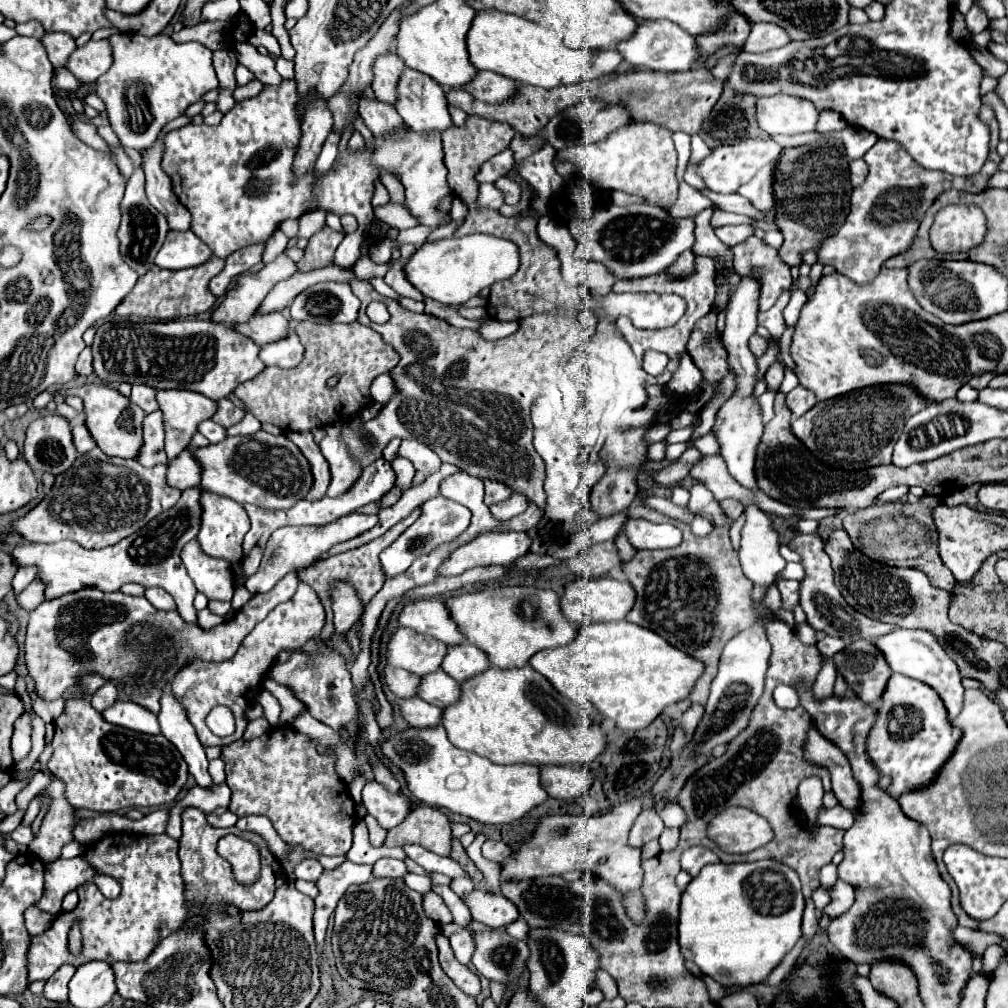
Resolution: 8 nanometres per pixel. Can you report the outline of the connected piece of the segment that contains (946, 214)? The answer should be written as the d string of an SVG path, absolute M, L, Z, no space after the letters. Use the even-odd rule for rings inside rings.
M948 205L935 216L931 226L931 246L937 252L967 252L981 244L985 236L985 216L977 206Z

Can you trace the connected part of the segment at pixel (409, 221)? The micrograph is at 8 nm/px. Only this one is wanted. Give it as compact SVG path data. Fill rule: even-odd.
M389 202L389 204L381 206L381 208L375 208L375 216L377 216L379 220L387 222L389 226L397 228L397 230L413 228L413 226L419 224L419 220L413 218L409 210L405 210L405 208L399 206L399 204L393 204L393 202Z

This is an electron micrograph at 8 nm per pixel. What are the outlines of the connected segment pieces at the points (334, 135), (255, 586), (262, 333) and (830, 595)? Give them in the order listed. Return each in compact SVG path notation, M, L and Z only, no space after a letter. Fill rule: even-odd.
M331 131L315 164L317 176L327 172L327 170L329 170L329 168L333 165L333 162L335 162L338 154L339 141L340 133Z
M355 512L355 514L343 516L343 518L335 520L335 522L329 522L325 526L285 526L285 528L277 530L277 532L273 532L273 536L267 542L267 548L265 548L265 554L263 554L259 570L251 578L247 578L245 588L251 594L269 592L277 584L277 580L281 580L287 572L293 572L293 570L299 570L299 568L307 566L319 554L327 552L333 544L345 542L349 538L355 538L361 532L373 528L377 522L378 516L373 516L373 514L357 514Z
M257 312L245 324L233 324L233 330L253 338L255 344L263 346L283 338L289 332L289 320L283 318L279 312L269 312L265 316L257 316Z
M813 532L813 534L797 534L797 536L793 536L789 540L787 546L801 556L801 564L805 568L805 578L801 580L799 600L801 600L801 606L803 606L803 610L807 614L807 622L815 630L823 630L829 636L839 636L839 638L851 638L851 636L857 638L857 636L861 636L861 638L865 638L869 642L873 642L875 638L895 630L895 626L891 626L891 624L885 624L885 622L879 622L879 620L871 620L871 618L859 614L855 608L851 608L843 600L839 588L833 582L831 560L829 560L827 552L823 550L825 540L817 532Z

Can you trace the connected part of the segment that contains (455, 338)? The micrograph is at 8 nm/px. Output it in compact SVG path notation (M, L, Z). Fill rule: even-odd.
M353 280L351 282L353 294L361 300L359 310L359 322L363 326L373 328L383 336L387 344L395 348L395 352L401 356L399 364L393 368L391 378L395 380L395 386L399 394L379 412L377 418L369 422L361 422L361 426L355 428L341 428L341 438L349 452L355 456L362 469L382 457L382 450L389 444L391 438L409 438L409 440L421 440L427 444L441 462L449 462L457 466L459 470L477 476L481 480L501 480L503 484L509 484L509 488L515 494L523 494L527 502L533 502L537 508L545 512L545 464L537 450L531 444L533 438L533 424L529 418L531 402L541 394L541 382L545 376L541 376L543 366L551 366L555 358L561 358L575 348L587 344L593 338L595 332L595 320L589 310L579 310L573 318L563 318L559 314L547 312L547 314L533 314L521 320L521 328L501 340L485 340L475 330L467 328L455 328L447 324L441 318L429 316L429 314L413 314L409 310L403 310L395 300L385 298L373 290L369 282ZM379 300L387 306L391 318L385 324L375 324L365 314L367 306Z

